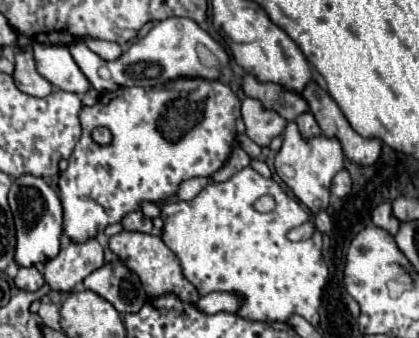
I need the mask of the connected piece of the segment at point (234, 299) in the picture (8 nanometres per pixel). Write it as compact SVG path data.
M214 291L208 293L204 297L198 299L196 307L200 311L206 311L208 315L226 311L226 313L236 313L242 305L242 295L240 293L232 293L232 291Z

